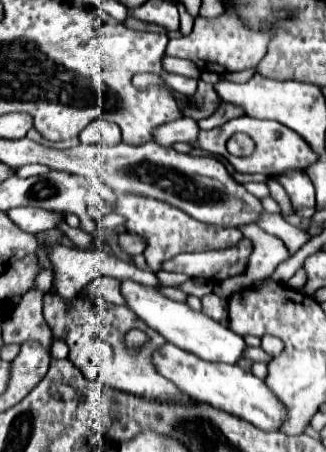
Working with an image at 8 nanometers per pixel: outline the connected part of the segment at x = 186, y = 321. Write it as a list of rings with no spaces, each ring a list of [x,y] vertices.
[[[125,279],[121,283],[121,293],[123,293],[125,301],[127,301],[127,307],[139,319],[143,319],[151,329],[161,333],[169,343],[173,343],[173,345],[177,345],[177,347],[205,359],[205,361],[213,361],[213,363],[237,365],[245,357],[245,341],[243,341],[243,337],[229,331],[225,325],[209,319],[207,315],[189,309],[185,303],[177,303],[177,301],[171,301],[171,299],[159,295],[155,287],[145,287],[145,285],[139,285],[135,281]]]

